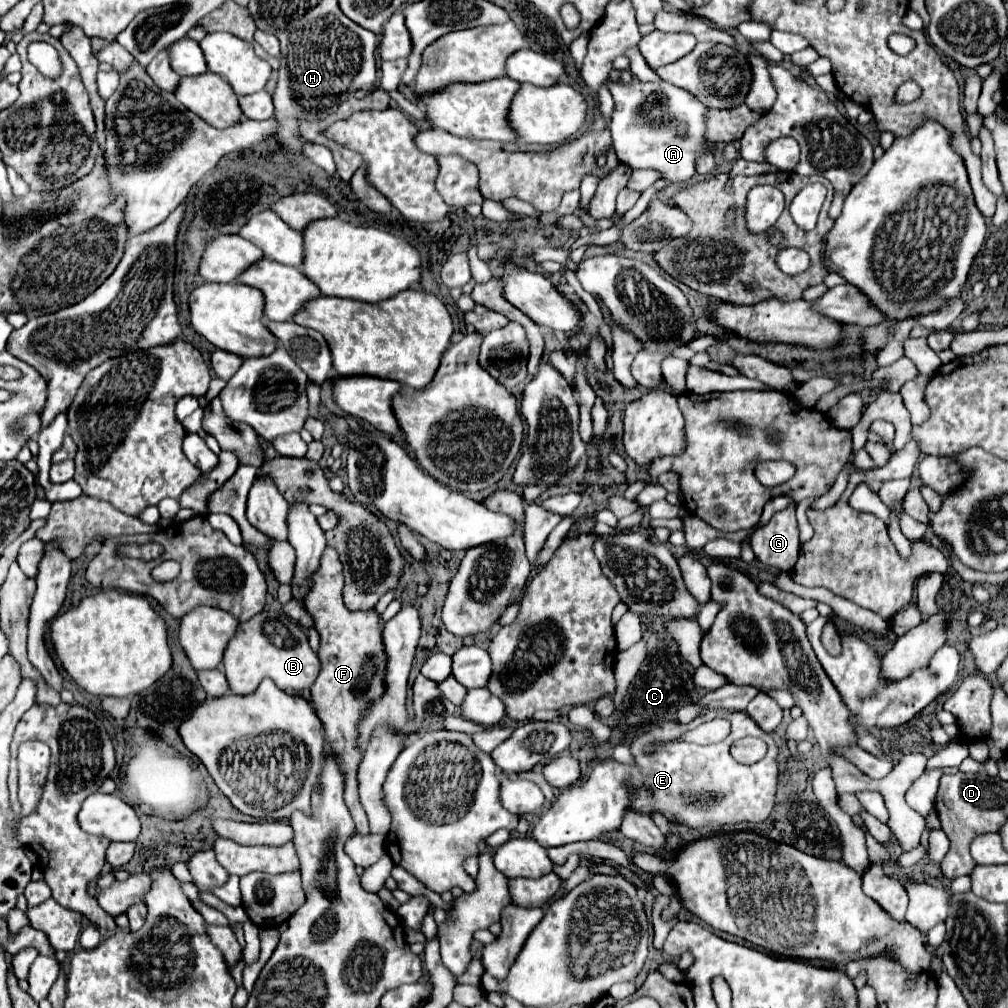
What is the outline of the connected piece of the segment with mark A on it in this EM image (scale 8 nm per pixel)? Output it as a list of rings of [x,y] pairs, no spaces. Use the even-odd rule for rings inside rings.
[[[609,79],[605,85],[615,101],[615,113],[609,129],[619,161],[629,165],[631,169],[657,169],[663,179],[669,179],[673,183],[691,181],[695,175],[695,159],[705,145],[703,133],[707,107],[703,107],[697,97],[691,97],[691,93],[671,83],[621,83]],[[651,95],[657,97],[657,103],[661,107],[659,127],[653,127],[653,123],[649,123],[641,115],[641,105],[645,105]]]

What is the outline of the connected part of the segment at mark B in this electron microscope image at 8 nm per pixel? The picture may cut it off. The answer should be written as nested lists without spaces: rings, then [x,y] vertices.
[[[261,611],[241,623],[223,655],[223,669],[229,689],[237,695],[247,695],[257,689],[259,681],[269,677],[283,691],[301,691],[313,685],[319,675],[319,659],[309,647],[303,627],[285,613]]]

